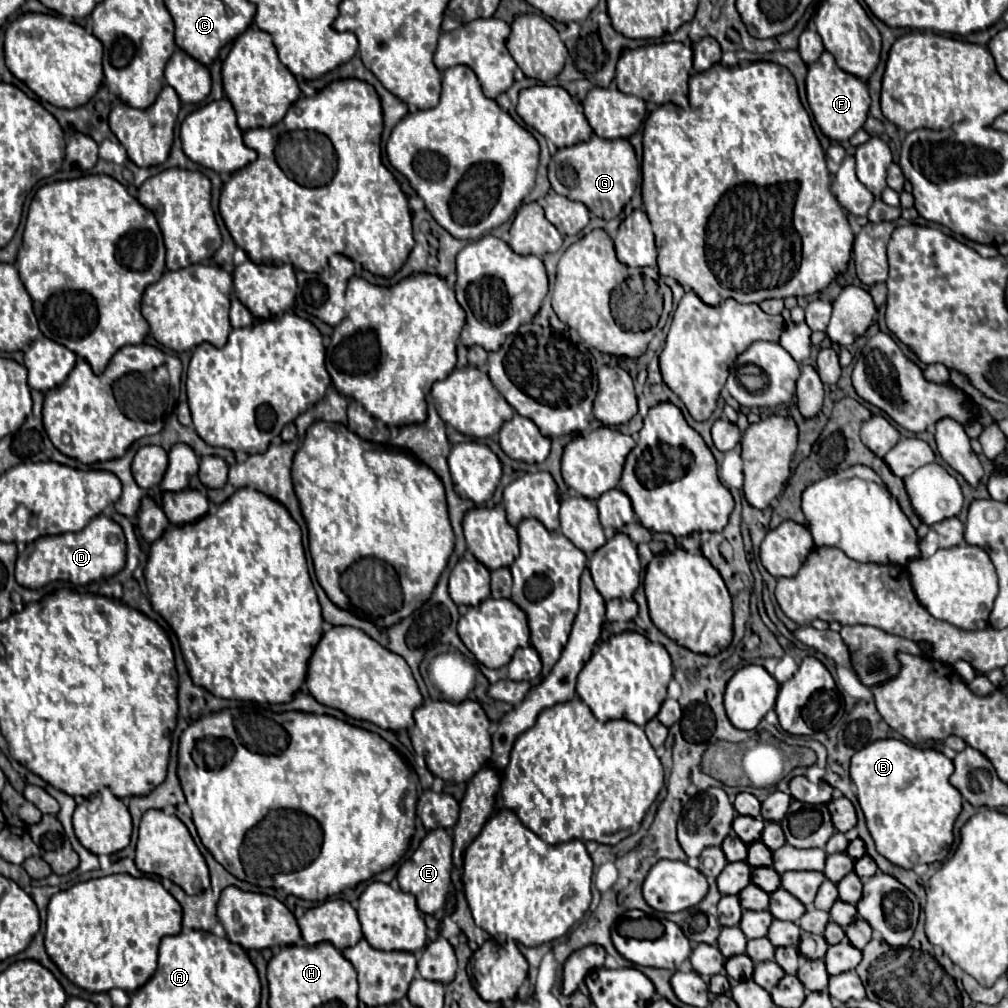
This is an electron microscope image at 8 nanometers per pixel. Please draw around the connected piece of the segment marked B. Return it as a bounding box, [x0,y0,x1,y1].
[851,738,963,870]

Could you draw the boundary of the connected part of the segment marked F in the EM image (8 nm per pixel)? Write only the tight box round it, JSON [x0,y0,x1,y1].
[807,52,869,142]

